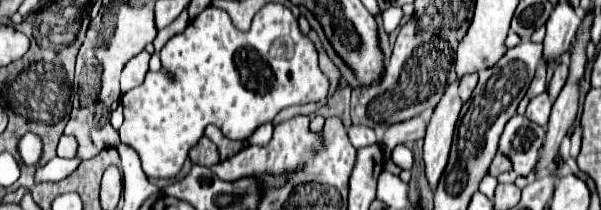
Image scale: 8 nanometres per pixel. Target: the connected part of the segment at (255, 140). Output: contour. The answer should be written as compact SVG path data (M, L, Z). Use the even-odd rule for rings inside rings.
M272 123L258 127L258 131L248 139L250 145L268 145L272 139Z

